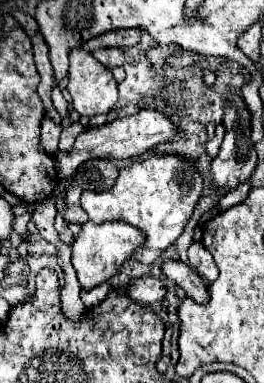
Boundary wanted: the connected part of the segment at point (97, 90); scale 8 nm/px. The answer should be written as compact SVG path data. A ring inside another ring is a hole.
M82 48L70 52L68 92L80 116L108 114L118 102L118 82L112 72Z

